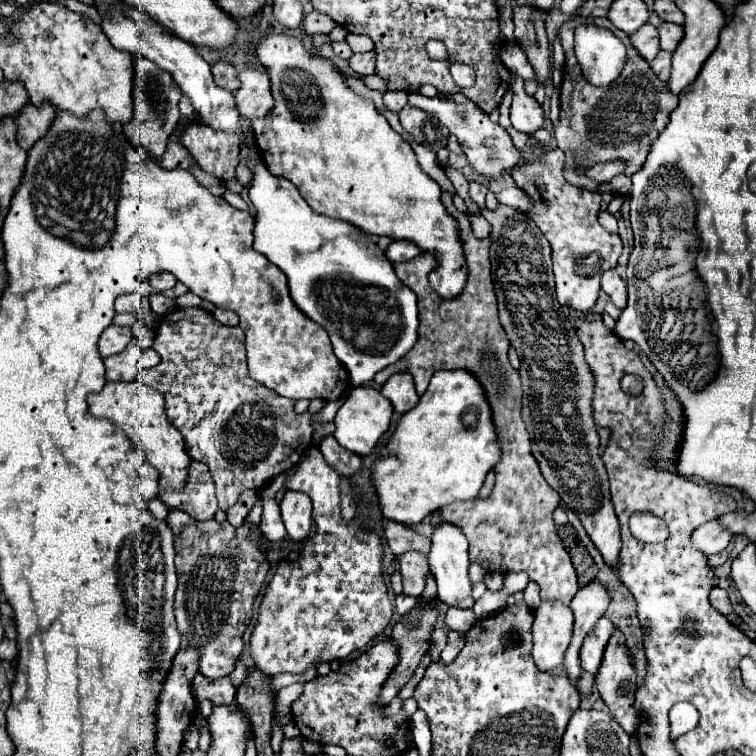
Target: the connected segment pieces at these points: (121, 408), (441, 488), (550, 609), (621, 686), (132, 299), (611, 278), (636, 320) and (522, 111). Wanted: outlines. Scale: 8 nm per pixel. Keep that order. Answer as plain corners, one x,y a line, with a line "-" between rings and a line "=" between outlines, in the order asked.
138,380
106,382
102,392
88,396
88,410
94,418
112,420
130,438
130,442
144,456
144,460
160,472
160,478
158,478
160,492
182,490
186,486
192,458
186,452
180,430
168,422
166,410
164,410
164,398
156,390
140,384
=
438,370
432,376
418,406
400,418
396,432
384,448
380,460
386,464
374,464
372,476
384,518
410,526
450,502
472,500
478,496
488,470
492,470
502,456
500,438
492,420
492,406
488,404
480,380
468,370
=
542,602
534,612
532,658
538,670
560,666
572,636
572,610
560,602
=
616,630
606,646
606,652
604,652
604,658
602,658
602,664
596,672
596,688
602,696
602,700
606,702
606,706
610,708
614,720
628,732
628,734
634,734
638,724
640,724
640,718
636,716
636,708
634,708
634,694
638,690
636,686
636,670
632,668
630,664
630,658
626,654
626,648
624,648
624,634
620,630
=
136,292
132,294
126,294
126,296
120,296
114,304
116,312
136,312
140,306
140,296
=
614,268
606,270
602,274
602,290
612,298
612,302
618,308
626,306
626,284
624,284
624,280
618,276
618,272
=
620,314
614,330
622,340
632,340
636,344
648,342
648,338
644,338
644,330
640,330
640,314
=
514,76
512,90
514,90
512,108
510,108
512,126
518,132
524,132
524,134
532,136
536,130
540,130
544,126
544,110
536,102
536,98
530,98
524,92
524,80
520,76

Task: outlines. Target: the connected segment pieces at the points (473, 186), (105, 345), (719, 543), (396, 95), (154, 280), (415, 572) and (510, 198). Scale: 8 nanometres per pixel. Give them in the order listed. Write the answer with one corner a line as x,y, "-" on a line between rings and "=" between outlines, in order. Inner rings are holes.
470,182
470,198
480,206
480,208
484,208
484,196
486,196
486,192
488,192
488,188
484,186
484,184
478,184
478,182
=
110,324
98,340
100,356
108,358
114,354
120,354
130,344
130,340
132,340
132,328
122,328
122,326
=
710,520
692,532
690,542
696,550
710,556
710,554
722,552
728,546
730,538
732,538
732,534
728,530
724,530
716,520
=
384,92
384,104
392,112
400,112
408,100
408,92
=
160,272
160,274
154,274
150,276
150,284
156,292
166,292
170,288
174,288
176,284
176,278
170,274
170,272
=
406,552
398,558
400,562
400,572
402,572
402,584
404,584
404,594
408,596
420,596
426,584
428,576
428,562
422,552
=
510,186
510,188
502,190
502,192
498,192
498,202
514,206
514,208
518,208
522,212
532,212
532,206
534,206
530,196
524,190
520,190
518,186

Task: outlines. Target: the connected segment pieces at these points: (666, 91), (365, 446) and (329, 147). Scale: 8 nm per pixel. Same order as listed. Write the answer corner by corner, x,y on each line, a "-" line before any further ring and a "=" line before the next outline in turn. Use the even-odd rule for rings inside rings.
614,28
614,34
620,36
620,40
628,48
628,62
624,66
624,72
606,88
592,86
586,78
580,78
582,70
574,62
574,52
570,48
564,48
566,66
560,88
560,126
554,128
554,140
556,146
566,154
564,178
570,184
604,194
628,194
632,186
630,176
642,168
650,144
666,128
668,116
678,104
678,94
670,92
670,88
666,88
666,82
662,82
654,74
650,64
632,46
628,34
624,34
618,28
-
614,158
628,160
630,166
626,168
622,178
614,178
606,184
596,184
592,178
576,174
574,170
576,162
580,166
590,166
594,162
606,162
=
356,386
350,392
350,396
344,400
344,404
340,406
340,410
338,410
336,418
334,418
334,424
336,424
334,438
346,450
350,450
350,452
354,452
358,456
368,456
376,448
376,444
382,438
382,434
388,430
390,418
392,418
392,404
388,402
388,398
384,398
374,388
=
268,36
256,48
258,60
268,68
276,106
268,118
252,120
256,146
274,176
288,178
304,196
308,206
324,216
350,222
362,232
382,234
392,240
414,242
422,252
436,258
436,268
428,274
432,290
444,300
462,294
468,280
468,266
460,242
456,220
448,214
440,200
442,188
418,164
412,146
394,132
388,120
374,108
370,100
356,96
342,80
338,68
330,60
310,54
300,40
292,36

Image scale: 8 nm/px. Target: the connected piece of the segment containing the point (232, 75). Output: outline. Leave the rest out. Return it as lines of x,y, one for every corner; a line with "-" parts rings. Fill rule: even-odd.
216,62
212,66
212,74
216,78
216,84
230,90
230,92
236,92
240,88
240,80
238,80
238,72
234,70
234,66
230,66
228,62

